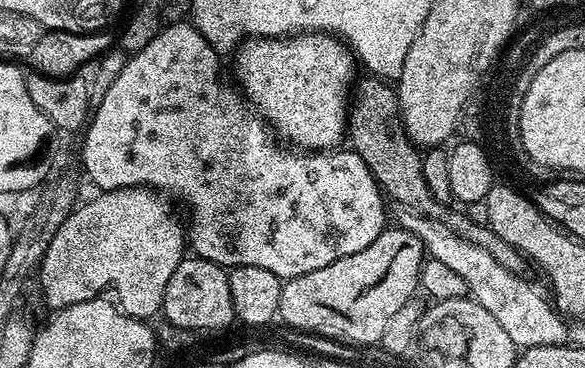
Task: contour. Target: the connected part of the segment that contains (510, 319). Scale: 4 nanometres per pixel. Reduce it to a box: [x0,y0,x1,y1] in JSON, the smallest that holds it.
[399,210,569,349]

